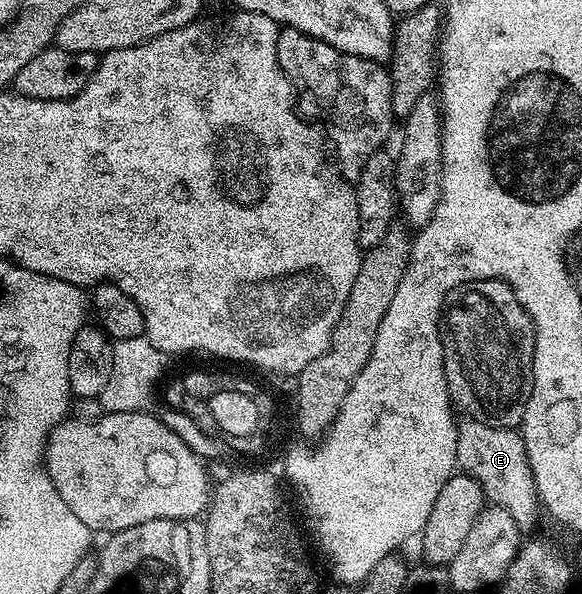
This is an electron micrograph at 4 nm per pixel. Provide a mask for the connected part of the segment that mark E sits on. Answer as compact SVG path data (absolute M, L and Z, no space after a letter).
M462 421L457 428L457 466L460 473L470 474L481 485L492 505L502 506L511 512L518 526L528 528L536 520L537 510L539 514L537 485L525 445L516 429Z

